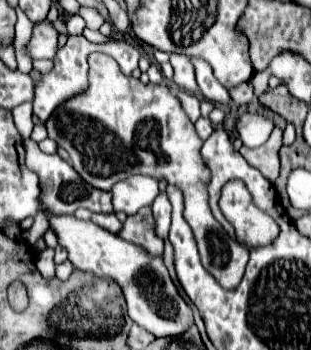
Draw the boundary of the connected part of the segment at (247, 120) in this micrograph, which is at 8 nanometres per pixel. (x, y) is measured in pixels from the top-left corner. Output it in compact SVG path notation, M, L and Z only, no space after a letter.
M244 113L236 121L238 135L246 147L258 147L264 145L264 141L270 137L274 123L258 113Z

